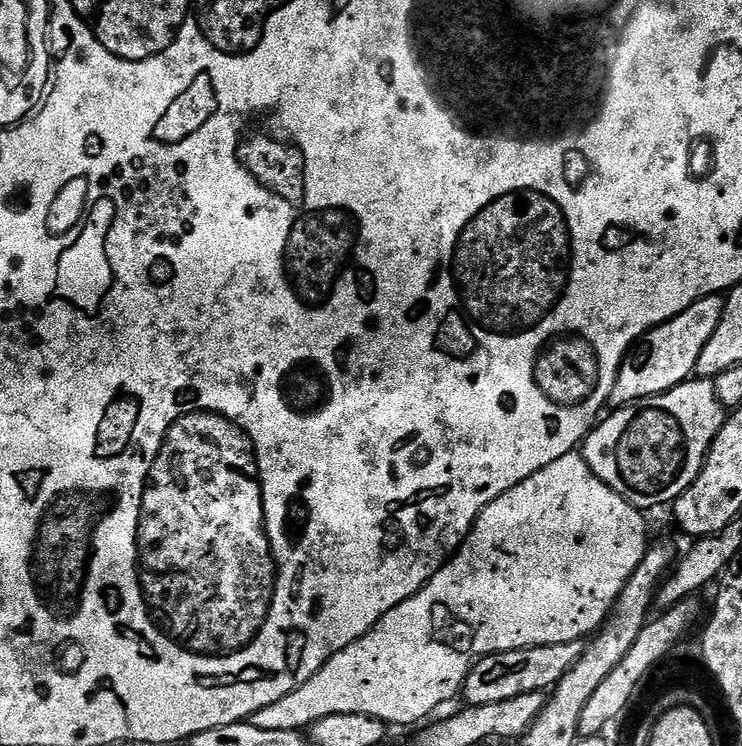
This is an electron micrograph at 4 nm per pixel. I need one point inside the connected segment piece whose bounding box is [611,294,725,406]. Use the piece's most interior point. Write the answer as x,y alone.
666,356

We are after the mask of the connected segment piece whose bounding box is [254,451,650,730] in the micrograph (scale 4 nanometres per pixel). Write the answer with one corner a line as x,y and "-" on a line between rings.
579,451
558,458
558,462
550,462
550,466
546,466
542,470
538,470
538,474
526,478
526,482
506,490
506,494
494,498
494,502
490,502
490,506
486,506
482,510
472,531
461,544
459,552
428,579
428,584
422,591
411,596
406,602
394,606
394,610
387,612
367,634
360,636
340,652
334,653
321,666
318,674
314,674
314,678
310,678
302,686
298,686
290,694
286,694
286,698
278,698
278,702
257,712
254,717
255,723
263,724
270,730
308,730
322,718
330,718
330,714
366,714
370,718
383,720
389,726
416,723
419,725
433,715
431,712
435,708
450,703
455,696
459,697
463,693
468,671
482,658
499,652
565,644
571,640
584,640
591,637
608,619
612,605
620,596
620,591
626,586
630,576
638,570
638,566
646,554
650,537
648,537
648,524
644,521
644,516
645,513
630,502
626,502
626,498
622,498
622,494
610,490
610,486
606,486
606,482
602,482
602,478
598,478
598,474
594,474
594,470
590,470
590,466
584,461
583,455

